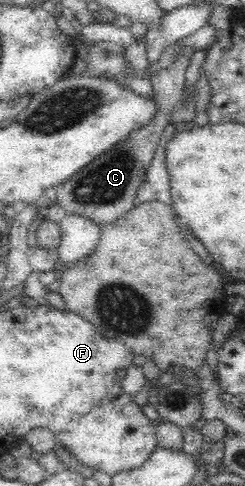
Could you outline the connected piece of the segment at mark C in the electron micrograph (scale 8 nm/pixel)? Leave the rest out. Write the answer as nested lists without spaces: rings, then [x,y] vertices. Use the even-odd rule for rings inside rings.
[[[181,47],[180,56],[171,67],[158,71],[156,75],[148,76],[152,81],[151,97],[155,102],[155,115],[151,117],[151,121],[127,133],[127,137],[123,137],[123,141],[119,141],[119,144],[111,145],[111,149],[99,154],[99,157],[83,166],[83,169],[69,177],[67,181],[56,186],[54,203],[59,204],[68,214],[79,215],[101,227],[115,223],[119,217],[123,217],[136,206],[137,191],[146,181],[147,171],[153,163],[163,130],[169,124],[172,109],[183,97],[184,73],[193,53],[193,49]]]

